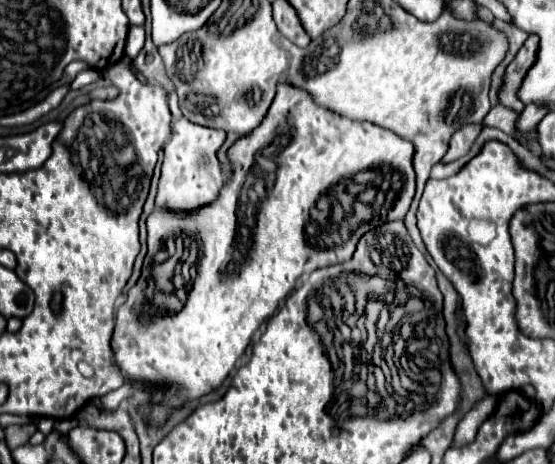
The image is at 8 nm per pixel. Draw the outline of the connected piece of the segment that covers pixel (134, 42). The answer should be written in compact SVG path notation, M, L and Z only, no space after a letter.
M131 27L129 37L127 37L127 45L125 45L125 55L135 59L137 53L141 51L141 47L143 47L143 41L145 41L143 27Z

